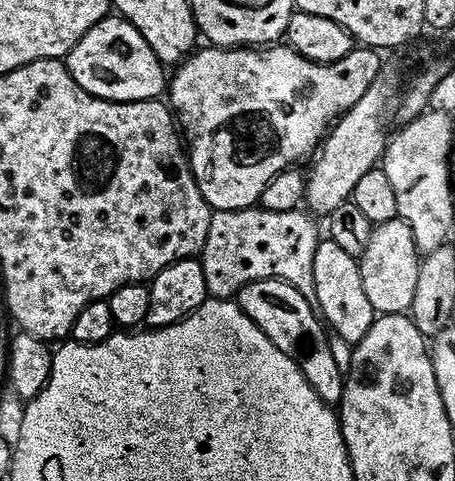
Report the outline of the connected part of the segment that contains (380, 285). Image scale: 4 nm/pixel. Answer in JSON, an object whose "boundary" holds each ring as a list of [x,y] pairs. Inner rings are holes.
{"boundary":[[[396,218],[374,225],[369,234],[369,246],[365,246],[365,254],[357,259],[361,270],[361,287],[369,297],[369,306],[373,306],[376,314],[388,316],[394,312],[406,313],[413,302],[413,293],[417,291],[421,259],[413,230],[409,230],[407,223]]]}

